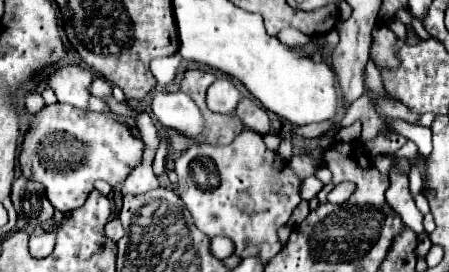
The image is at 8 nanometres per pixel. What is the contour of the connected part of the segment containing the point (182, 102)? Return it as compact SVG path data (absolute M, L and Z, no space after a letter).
M156 89L150 109L152 109L152 115L156 115L160 125L178 129L188 137L198 137L204 127L200 109L182 91Z

